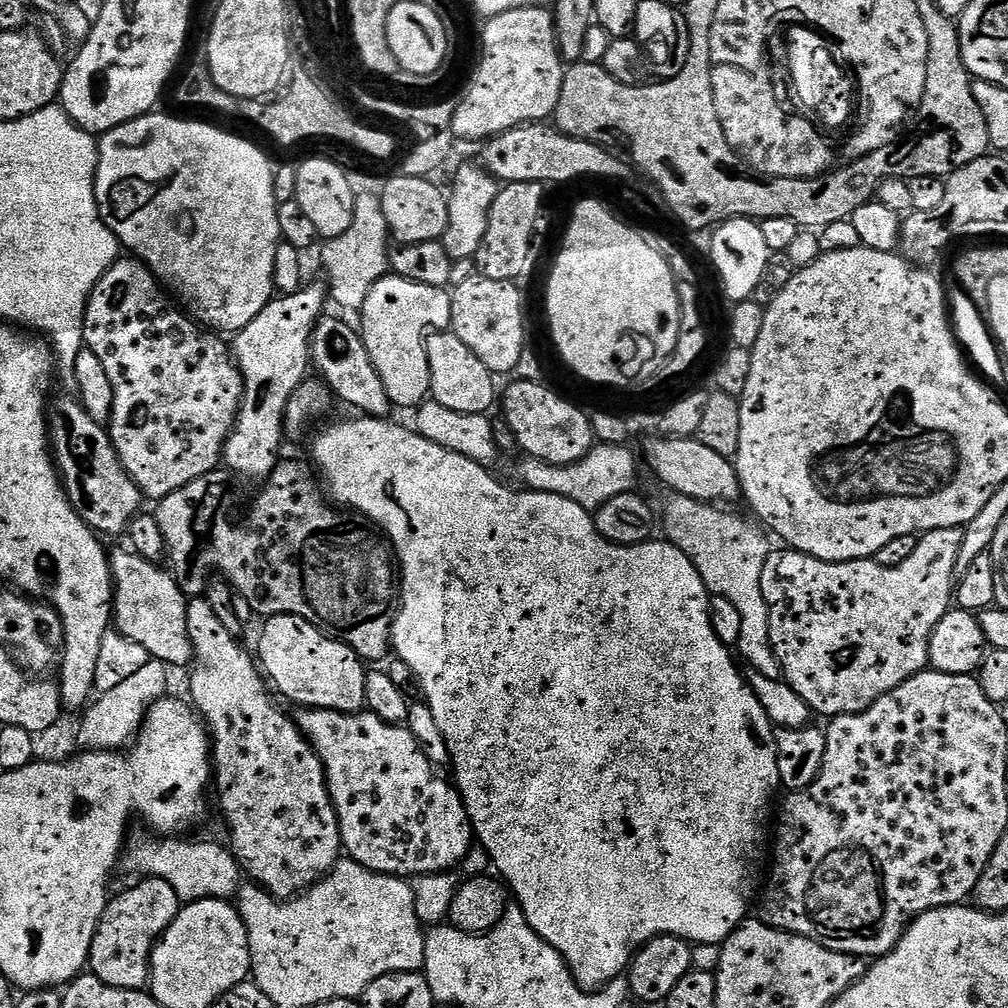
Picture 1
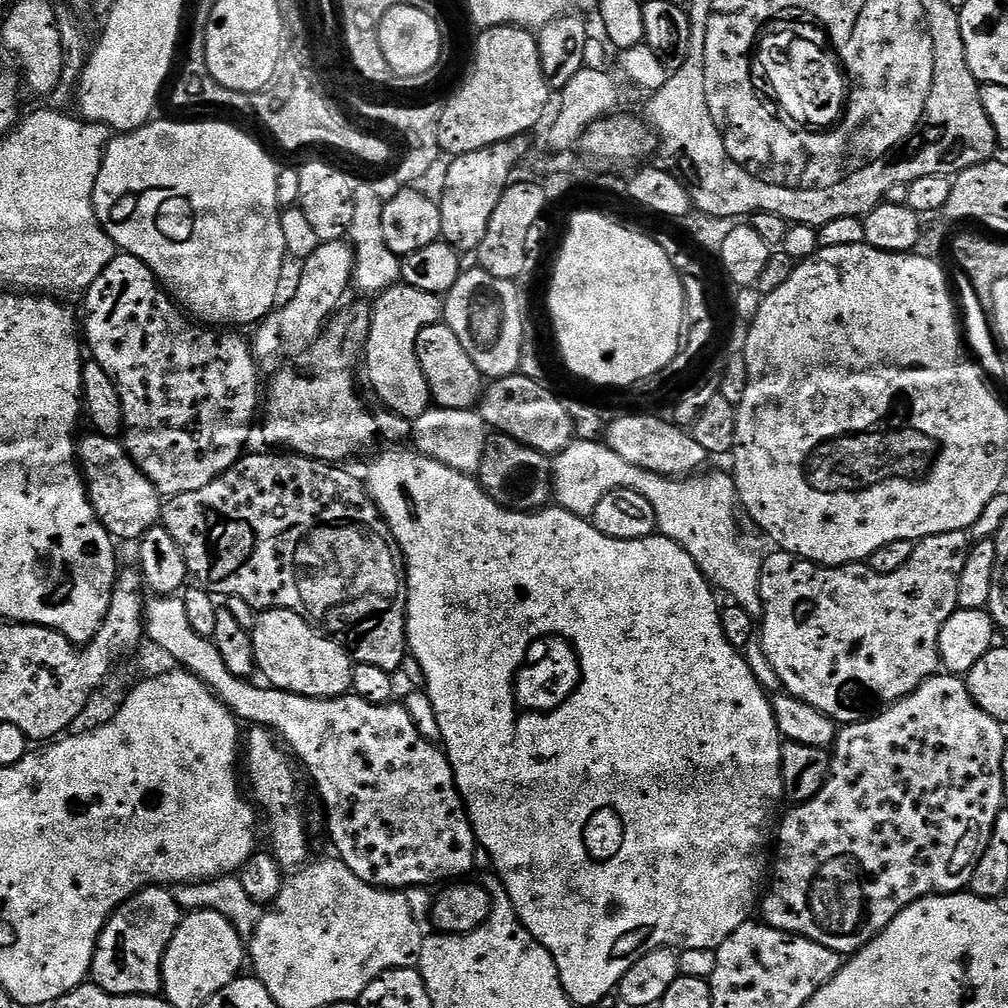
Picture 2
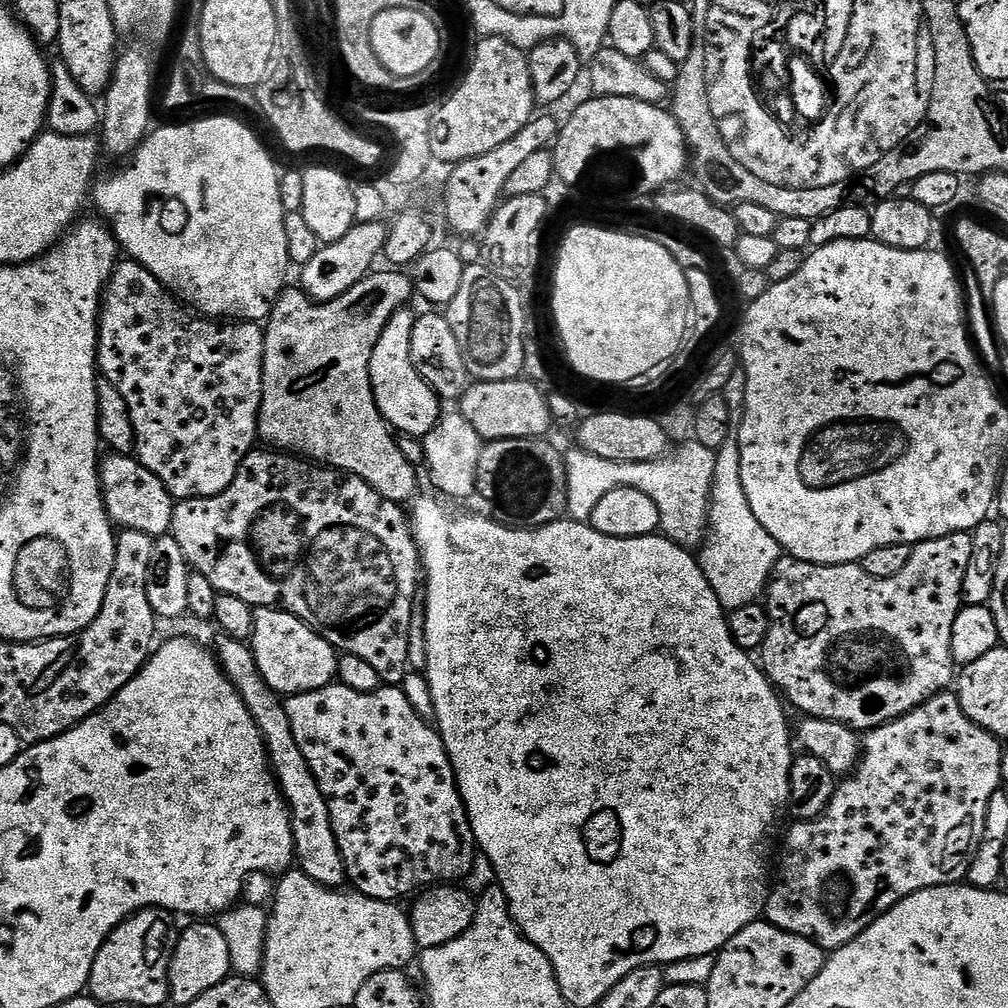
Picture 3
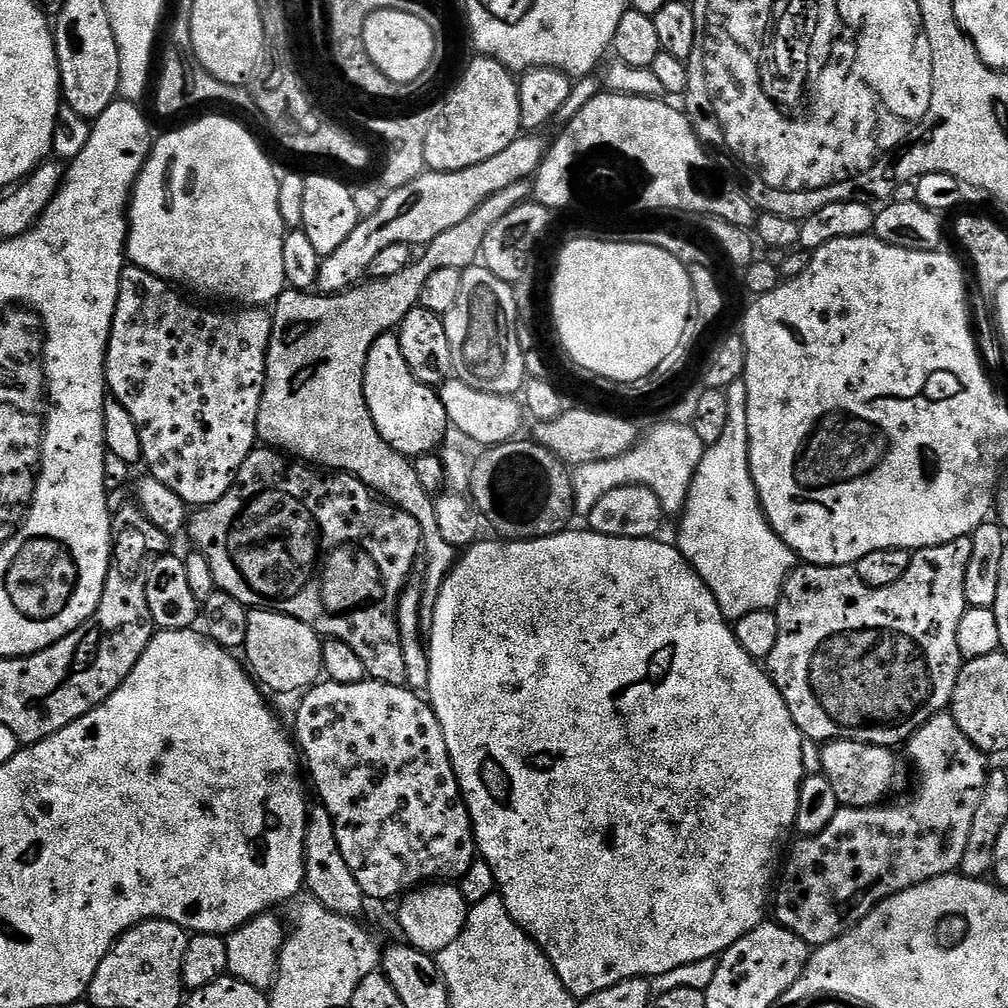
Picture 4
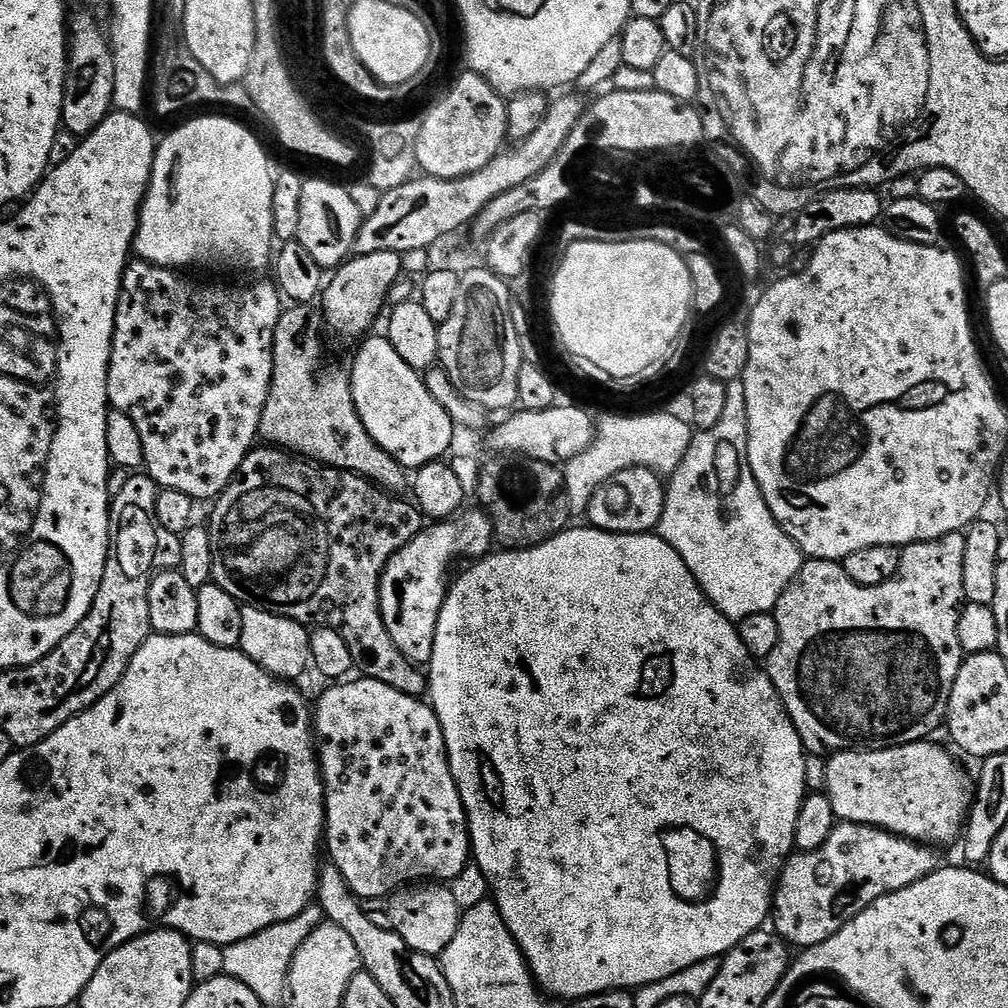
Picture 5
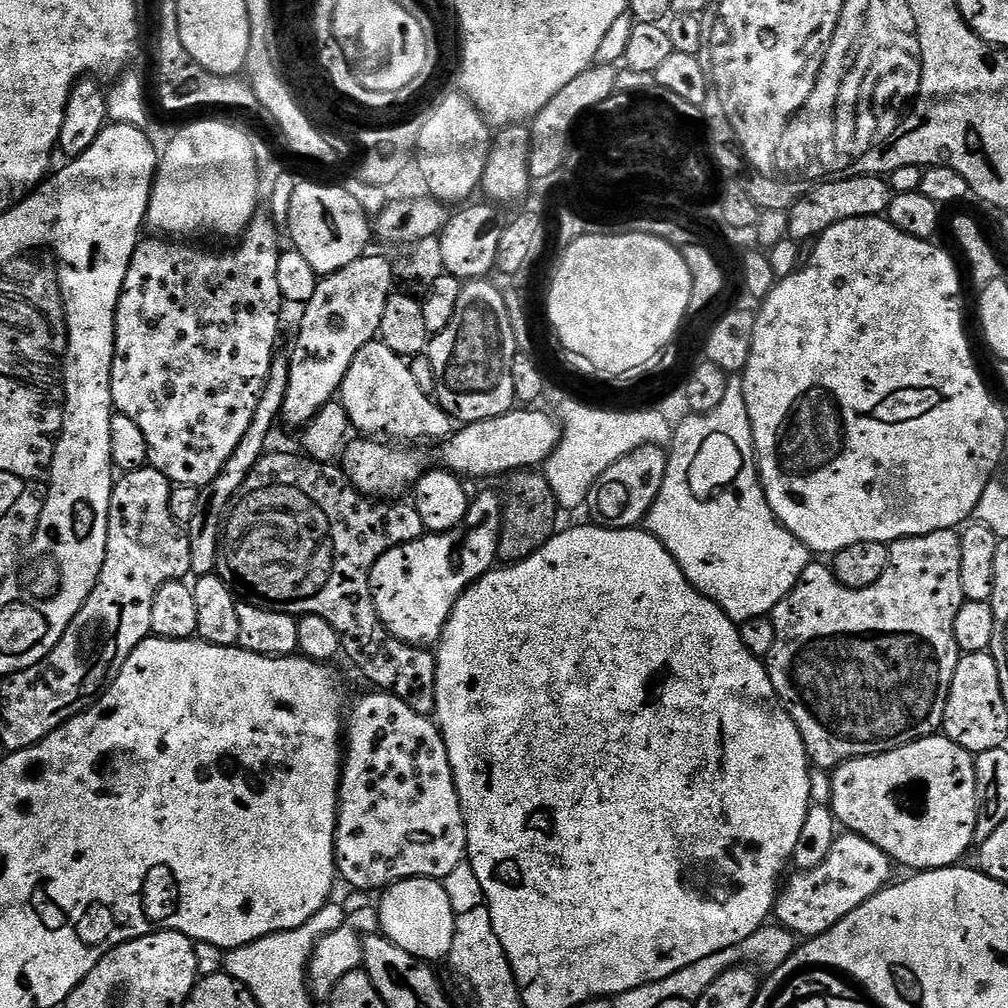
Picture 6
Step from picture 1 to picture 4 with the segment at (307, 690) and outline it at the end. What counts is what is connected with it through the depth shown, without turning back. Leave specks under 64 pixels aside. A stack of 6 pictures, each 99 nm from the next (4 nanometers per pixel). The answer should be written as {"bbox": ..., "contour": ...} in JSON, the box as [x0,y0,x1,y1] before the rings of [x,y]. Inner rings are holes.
{"bbox":[242,608,324,694],"contour":[[[254,608],[248,613],[242,656],[245,656],[243,659],[251,675],[269,693],[300,694],[317,683],[324,671],[323,648],[322,637],[298,618],[284,612],[273,612],[271,608]]]}

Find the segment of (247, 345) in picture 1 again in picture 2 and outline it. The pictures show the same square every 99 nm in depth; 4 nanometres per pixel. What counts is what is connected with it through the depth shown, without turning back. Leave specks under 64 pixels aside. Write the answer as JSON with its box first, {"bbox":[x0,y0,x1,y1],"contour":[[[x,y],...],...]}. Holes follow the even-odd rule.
{"bbox":[251,240,356,374],"contour":[[[344,240],[322,242],[310,258],[302,261],[304,268],[300,272],[300,281],[296,284],[296,293],[288,301],[268,313],[255,329],[256,337],[251,337],[252,355],[264,374],[275,373],[291,356],[299,352],[307,353],[320,338],[329,320],[341,307],[340,299],[348,292],[353,283],[356,255],[350,243]]]}

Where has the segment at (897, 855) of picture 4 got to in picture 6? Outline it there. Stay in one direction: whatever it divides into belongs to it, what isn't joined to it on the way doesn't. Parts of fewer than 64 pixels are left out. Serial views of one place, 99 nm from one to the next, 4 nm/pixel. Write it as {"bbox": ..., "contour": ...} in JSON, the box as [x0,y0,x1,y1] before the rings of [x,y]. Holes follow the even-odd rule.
{"bbox":[774,835,893,938],"contour":[[[837,835],[834,846],[830,846],[830,855],[823,860],[822,866],[796,874],[788,885],[785,883],[779,889],[774,905],[775,923],[800,938],[821,936],[842,922],[846,914],[862,906],[862,902],[893,883],[892,868],[893,860],[873,843],[866,842],[861,836]]]}

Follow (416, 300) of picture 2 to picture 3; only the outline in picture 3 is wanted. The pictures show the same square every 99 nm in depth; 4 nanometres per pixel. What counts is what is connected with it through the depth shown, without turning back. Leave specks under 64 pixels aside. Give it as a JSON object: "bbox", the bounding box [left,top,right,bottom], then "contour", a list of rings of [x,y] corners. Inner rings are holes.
{"bbox":[370,311,442,438],"contour":[[[408,311],[396,312],[394,318],[390,318],[390,322],[382,330],[382,338],[378,338],[378,346],[374,346],[374,354],[370,358],[370,382],[374,390],[376,405],[388,427],[395,430],[400,436],[422,438],[430,434],[430,430],[434,430],[434,426],[440,421],[442,401],[436,395],[436,391],[422,378],[422,374],[414,370],[414,362],[410,358],[410,334],[414,330],[417,313]]]}

